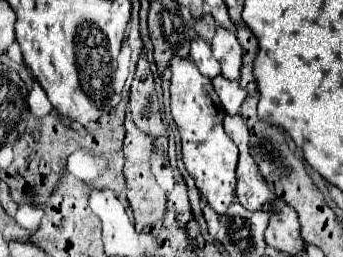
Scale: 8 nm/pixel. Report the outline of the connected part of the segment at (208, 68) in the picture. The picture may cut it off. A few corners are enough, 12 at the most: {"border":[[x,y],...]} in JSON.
{"border":[[202,37],[190,43],[190,59],[210,79],[220,65]]}

